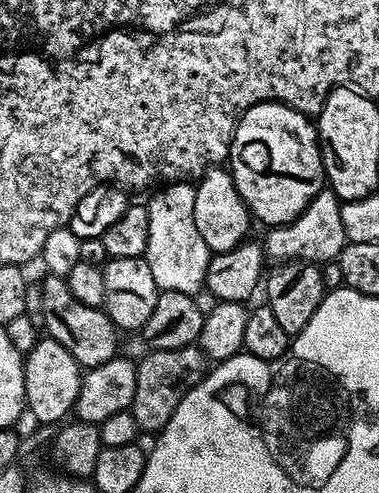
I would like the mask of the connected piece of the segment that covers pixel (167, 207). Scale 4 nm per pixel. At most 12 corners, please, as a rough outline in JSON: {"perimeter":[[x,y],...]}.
{"perimeter":[[193,182],[148,200],[145,258],[162,291],[197,296],[210,246]]}

